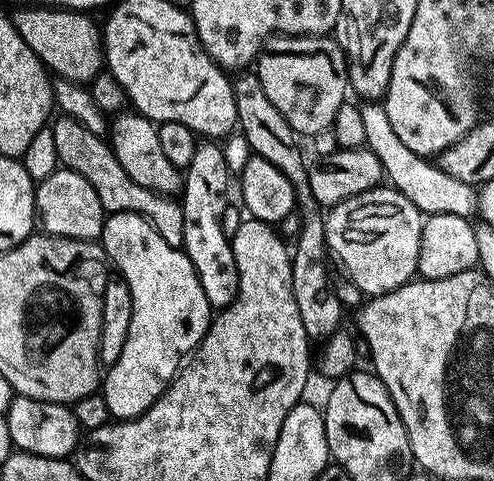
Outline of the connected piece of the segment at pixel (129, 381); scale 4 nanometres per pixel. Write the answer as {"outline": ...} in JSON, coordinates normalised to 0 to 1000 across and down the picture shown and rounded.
{"outline":[[[223,443],[213,453],[213,470],[200,495],[200,507],[213,518],[213,532],[233,553],[235,565],[263,597],[263,613],[269,624],[271,651],[265,655],[263,686],[257,688],[257,705],[249,717],[249,730],[243,732],[239,751],[219,761],[217,773],[209,784],[209,823],[217,830],[217,846],[221,848],[223,869],[229,871],[267,871],[285,859],[296,859],[308,842],[312,842],[328,817],[342,807],[342,794],[358,782],[358,769],[366,765],[370,753],[397,726],[399,715],[415,701],[417,688],[423,686],[427,665],[427,636],[419,613],[411,613],[411,597],[403,588],[403,572],[395,563],[395,555],[387,547],[387,538],[377,530],[372,516],[356,518],[346,514],[346,505],[338,505],[338,497],[330,497],[330,489],[322,489],[322,480],[314,480],[314,472],[294,451],[283,451],[277,443]]]}

